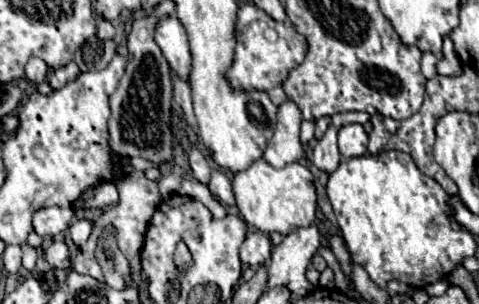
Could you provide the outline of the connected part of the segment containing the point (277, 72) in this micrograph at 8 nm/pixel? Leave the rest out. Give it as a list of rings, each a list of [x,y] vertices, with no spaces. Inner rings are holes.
[[[240,3],[236,21],[236,57],[232,67],[228,69],[228,81],[232,83],[232,87],[242,91],[270,91],[288,77],[288,71],[304,61],[306,51],[308,43],[294,25],[272,19],[254,3]]]

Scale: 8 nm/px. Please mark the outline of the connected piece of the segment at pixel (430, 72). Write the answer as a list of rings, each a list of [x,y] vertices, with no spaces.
[[[432,53],[422,55],[422,73],[426,79],[432,79],[436,75],[436,63],[438,63],[438,59]]]

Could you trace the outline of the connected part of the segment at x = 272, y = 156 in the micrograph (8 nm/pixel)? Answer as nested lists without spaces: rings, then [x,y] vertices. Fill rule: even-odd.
[[[286,99],[278,107],[278,123],[264,151],[264,159],[272,163],[272,167],[284,167],[288,163],[298,161],[304,155],[304,147],[300,143],[300,123],[302,113],[298,105]]]

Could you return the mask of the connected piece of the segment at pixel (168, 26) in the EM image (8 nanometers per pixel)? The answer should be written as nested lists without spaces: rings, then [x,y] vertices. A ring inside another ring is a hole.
[[[172,15],[160,19],[156,23],[154,39],[158,47],[162,49],[164,57],[168,59],[170,67],[188,81],[188,63],[190,63],[190,51],[188,51],[188,37],[184,27],[180,27],[180,21]]]

